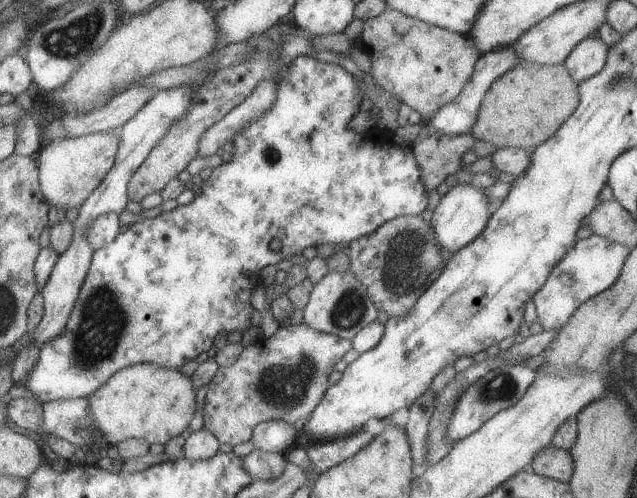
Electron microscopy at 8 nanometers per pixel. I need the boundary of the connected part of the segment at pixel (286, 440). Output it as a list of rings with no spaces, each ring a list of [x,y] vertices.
[[[271,420],[253,428],[251,442],[256,449],[271,453],[284,454],[290,451],[297,439],[298,431],[283,420]]]

